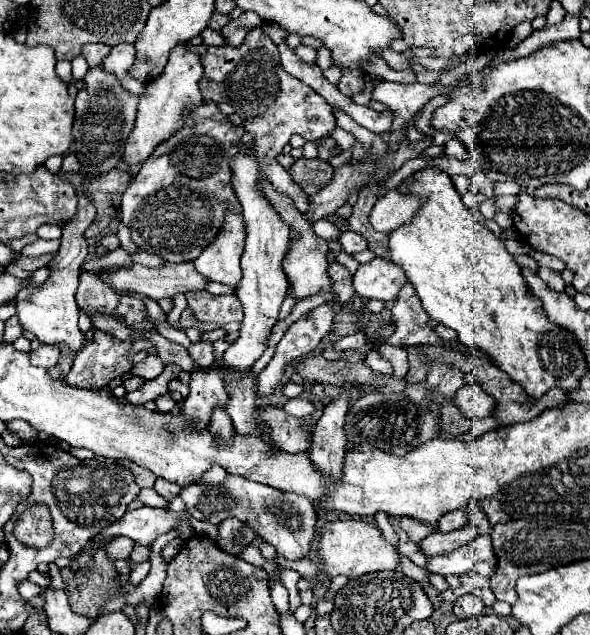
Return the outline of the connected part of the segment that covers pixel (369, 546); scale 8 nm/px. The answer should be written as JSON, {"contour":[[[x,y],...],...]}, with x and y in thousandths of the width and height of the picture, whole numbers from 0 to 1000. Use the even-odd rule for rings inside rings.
{"contour":[[[563,819],[549,822],[542,844],[539,844],[539,879],[546,885],[546,901],[559,910],[566,907],[586,907],[586,910],[607,910],[627,901],[644,898],[668,898],[678,888],[678,872],[671,860],[651,850],[647,838],[617,822],[617,819]]]}

